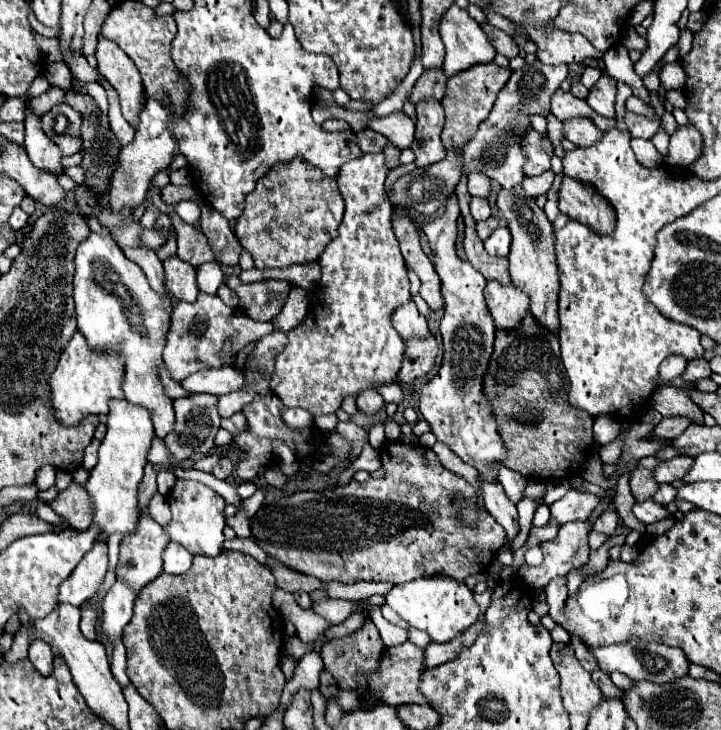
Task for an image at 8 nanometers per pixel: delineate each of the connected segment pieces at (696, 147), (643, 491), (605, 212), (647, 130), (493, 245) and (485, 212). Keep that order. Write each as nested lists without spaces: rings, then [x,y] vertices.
[[[688,122],[686,126],[678,126],[678,130],[670,136],[666,162],[670,166],[690,166],[694,160],[702,156],[702,142],[704,138],[692,122]]]
[[[634,470],[630,486],[632,486],[632,494],[634,494],[634,498],[638,502],[650,498],[658,488],[658,484],[652,480],[652,472],[650,470]]]
[[[564,178],[560,196],[560,212],[568,214],[572,220],[578,220],[592,228],[598,234],[610,234],[616,226],[616,212],[610,202],[596,192],[590,184],[584,184],[574,178]]]
[[[626,110],[626,114],[624,114],[624,122],[626,122],[632,138],[652,138],[656,134],[656,130],[658,130],[656,122],[648,120],[642,114],[630,112],[630,110]]]
[[[498,226],[484,246],[492,256],[506,256],[510,252],[510,230],[506,226]]]
[[[472,198],[472,200],[470,200],[470,214],[472,214],[472,218],[474,218],[476,222],[490,218],[488,200],[486,200],[486,198]]]

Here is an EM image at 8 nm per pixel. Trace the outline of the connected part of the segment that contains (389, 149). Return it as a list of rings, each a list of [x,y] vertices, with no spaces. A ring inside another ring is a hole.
[[[392,142],[386,144],[386,148],[384,148],[384,156],[386,156],[386,166],[388,166],[390,170],[400,166],[400,148],[394,146]]]

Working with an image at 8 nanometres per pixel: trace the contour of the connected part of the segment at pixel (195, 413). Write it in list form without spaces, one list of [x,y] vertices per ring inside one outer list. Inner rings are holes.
[[[190,394],[188,398],[180,398],[174,402],[176,426],[174,426],[174,434],[168,434],[164,442],[176,460],[184,460],[184,458],[198,460],[214,448],[214,436],[220,428],[220,414],[216,404],[218,404],[218,396],[214,394]]]

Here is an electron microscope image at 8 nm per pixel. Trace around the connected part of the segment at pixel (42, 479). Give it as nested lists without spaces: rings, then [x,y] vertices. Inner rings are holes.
[[[45,465],[36,474],[35,485],[40,491],[54,486],[57,470],[53,466]]]

